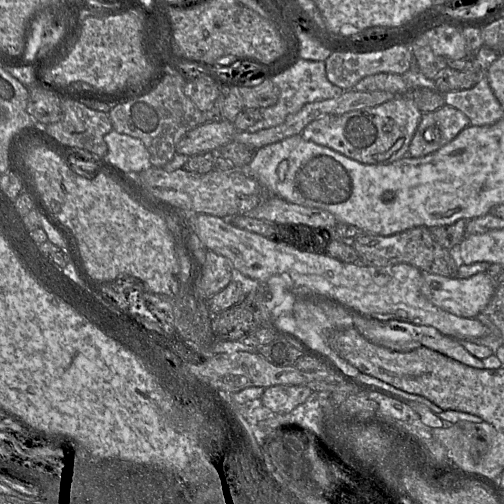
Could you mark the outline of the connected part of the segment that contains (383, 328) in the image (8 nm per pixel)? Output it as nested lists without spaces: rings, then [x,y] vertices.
[[[369,319],[371,322],[371,332],[378,340],[378,345],[399,352],[408,352],[415,348],[424,346],[436,352],[439,352],[449,358],[452,358],[467,366],[482,369],[484,364],[481,359],[470,354],[462,345],[460,340],[444,335],[431,326],[416,325],[405,321],[387,320],[380,321],[378,319]]]

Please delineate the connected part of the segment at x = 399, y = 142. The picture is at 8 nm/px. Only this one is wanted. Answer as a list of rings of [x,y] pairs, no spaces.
[[[397,96],[375,107],[318,118],[303,129],[301,136],[364,164],[389,164],[405,157],[421,116],[410,96]]]

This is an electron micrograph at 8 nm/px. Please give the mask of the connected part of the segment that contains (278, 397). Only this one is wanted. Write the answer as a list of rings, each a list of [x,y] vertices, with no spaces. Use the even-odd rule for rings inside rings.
[[[275,385],[265,388],[261,400],[275,413],[288,413],[304,403],[312,392],[307,386]]]

